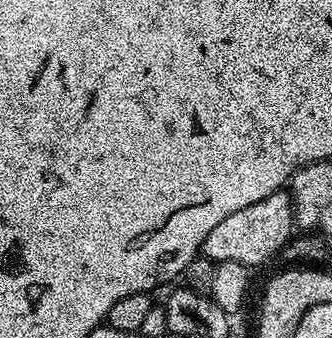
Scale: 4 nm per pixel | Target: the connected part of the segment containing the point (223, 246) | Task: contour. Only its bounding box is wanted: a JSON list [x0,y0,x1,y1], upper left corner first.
[204,190,295,266]

